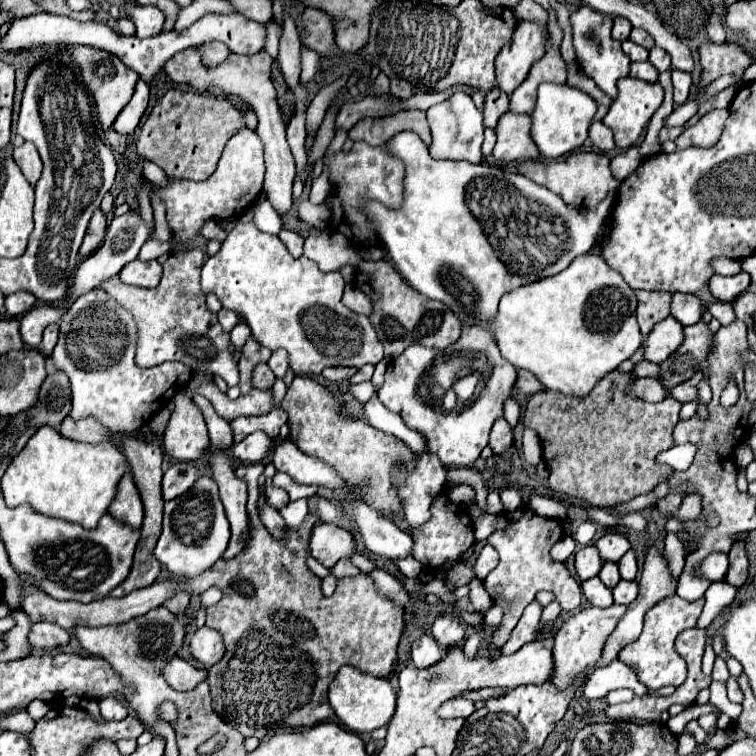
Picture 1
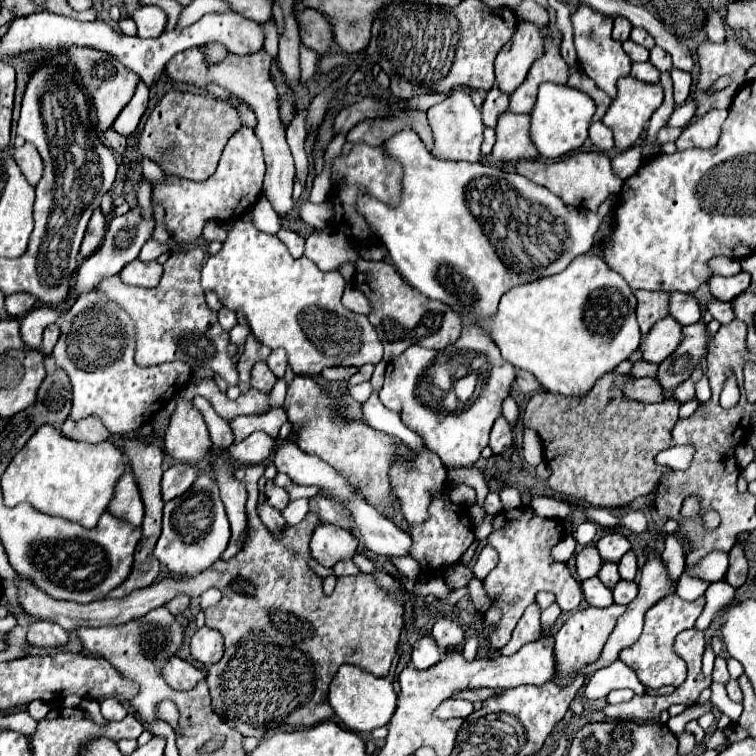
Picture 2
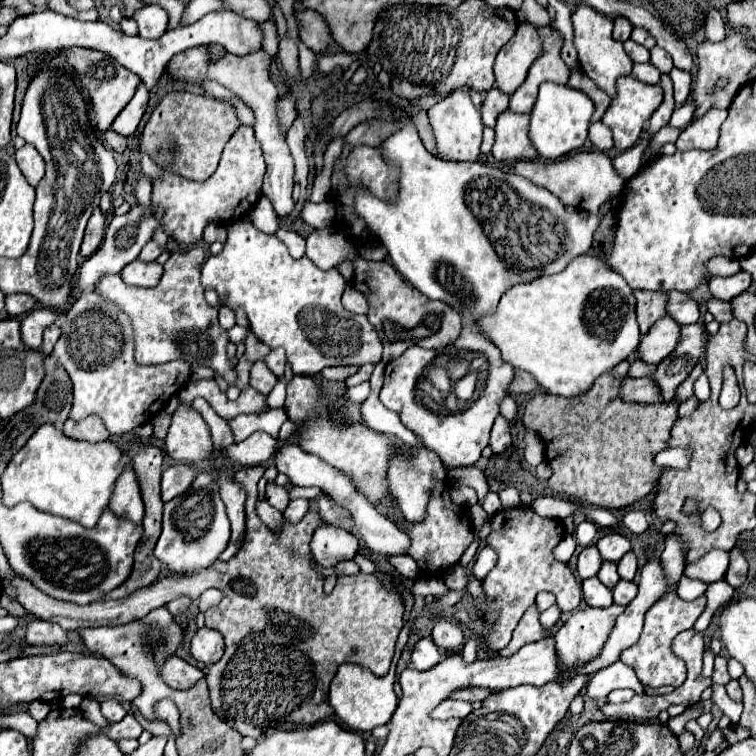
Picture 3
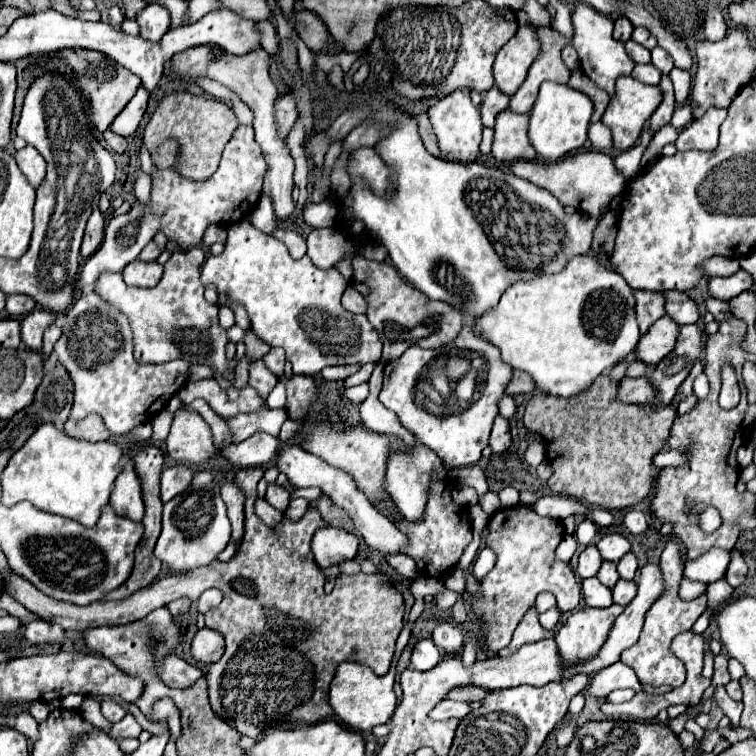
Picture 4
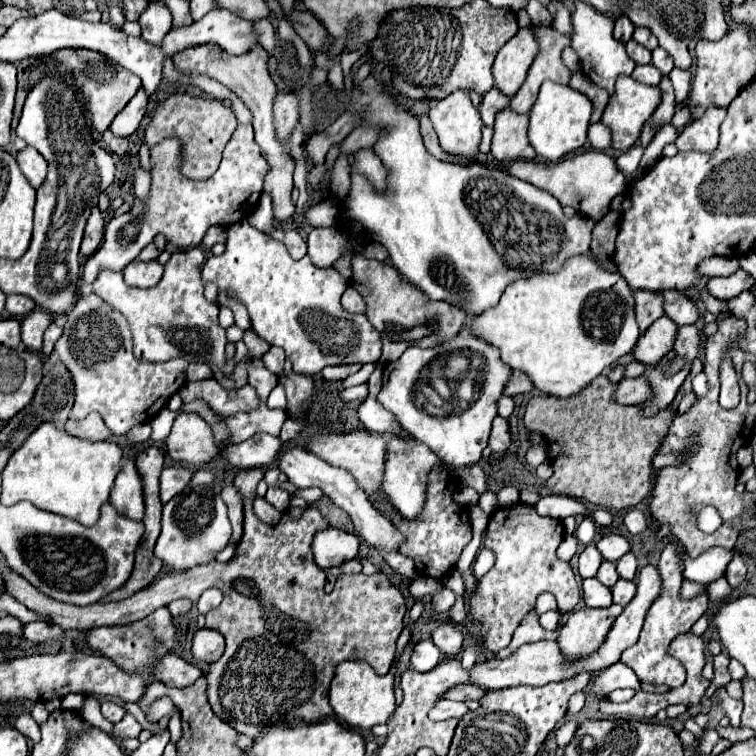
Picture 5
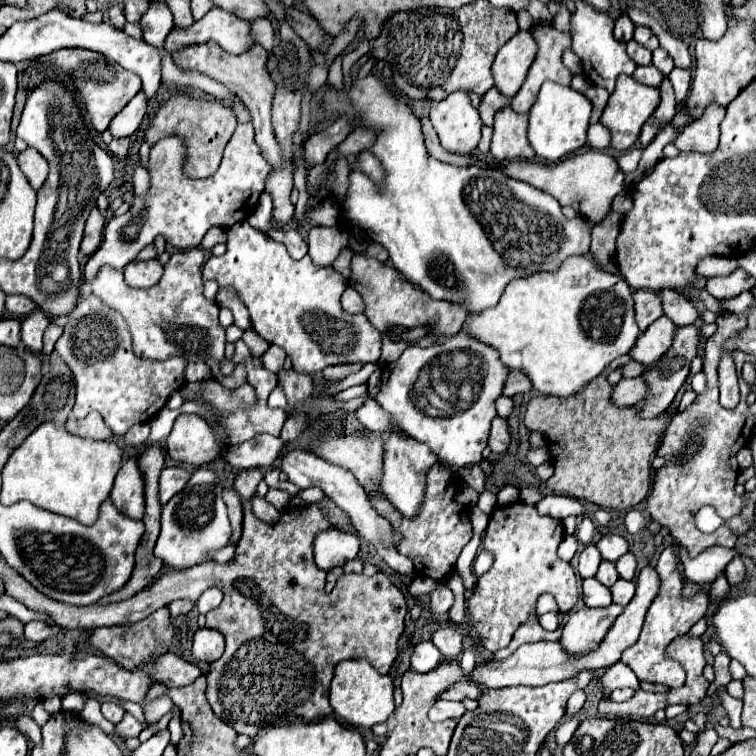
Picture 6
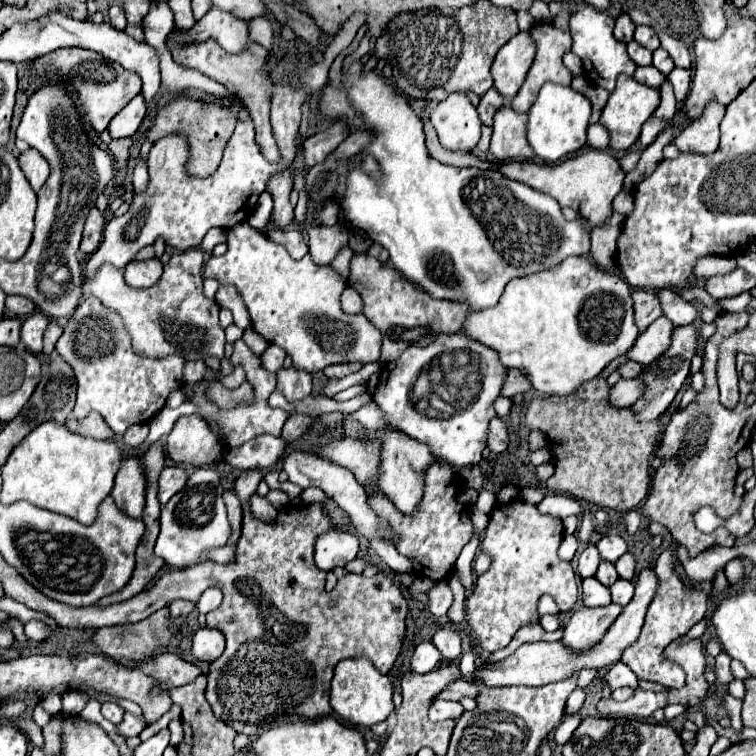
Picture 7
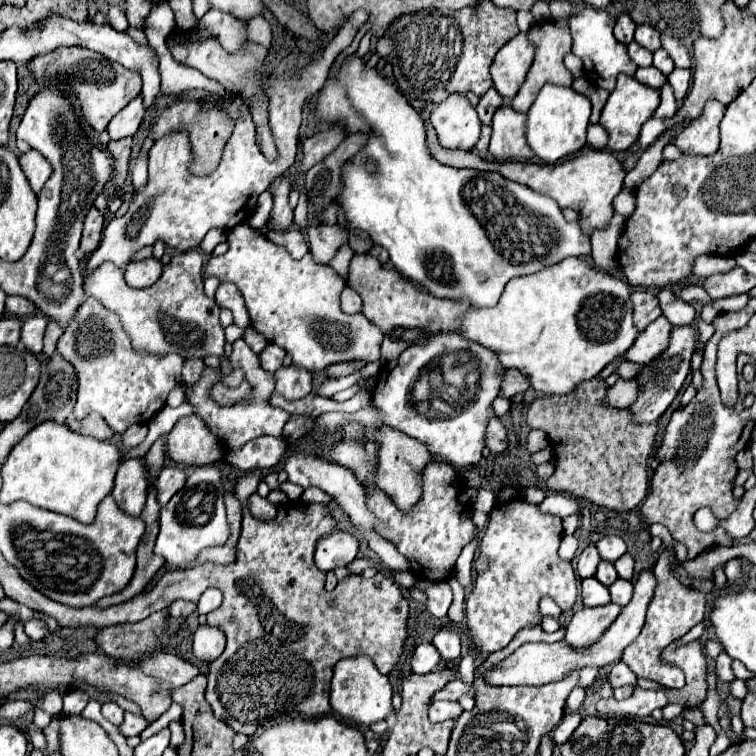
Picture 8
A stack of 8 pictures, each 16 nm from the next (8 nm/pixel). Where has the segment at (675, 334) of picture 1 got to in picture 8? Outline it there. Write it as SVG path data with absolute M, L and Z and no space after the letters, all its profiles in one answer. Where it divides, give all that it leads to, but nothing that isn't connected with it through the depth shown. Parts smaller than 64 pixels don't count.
M660 316L654 322L650 322L646 326L646 330L642 330L638 334L636 342L628 348L628 352L624 354L624 358L630 360L630 362L636 362L640 366L652 362L668 346L670 330L672 330L672 324L664 316Z

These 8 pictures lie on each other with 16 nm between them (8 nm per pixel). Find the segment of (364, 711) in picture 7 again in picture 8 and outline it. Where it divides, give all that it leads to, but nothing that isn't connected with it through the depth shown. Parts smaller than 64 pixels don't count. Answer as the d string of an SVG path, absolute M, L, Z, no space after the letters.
M350 656L342 658L334 666L332 690L330 690L330 706L336 714L352 724L370 726L374 722L384 720L392 712L392 686L388 676L380 674L374 662L368 656Z

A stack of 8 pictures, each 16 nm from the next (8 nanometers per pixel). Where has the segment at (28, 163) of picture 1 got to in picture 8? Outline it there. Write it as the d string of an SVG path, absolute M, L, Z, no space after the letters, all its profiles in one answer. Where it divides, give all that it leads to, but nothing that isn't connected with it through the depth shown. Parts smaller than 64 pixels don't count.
M30 150L30 152L26 152L26 154L20 156L20 166L22 166L22 170L24 170L24 174L26 174L32 190L36 194L40 194L42 186L52 176L52 166L48 164L48 160L40 152Z

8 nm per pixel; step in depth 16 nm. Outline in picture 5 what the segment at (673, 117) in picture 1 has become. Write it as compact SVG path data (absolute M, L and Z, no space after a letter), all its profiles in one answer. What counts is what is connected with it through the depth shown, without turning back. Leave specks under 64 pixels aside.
M678 106L676 108L676 114L674 114L674 118L672 118L672 124L678 128L678 130L682 130L686 124L690 124L690 112L688 112L688 108L686 106Z

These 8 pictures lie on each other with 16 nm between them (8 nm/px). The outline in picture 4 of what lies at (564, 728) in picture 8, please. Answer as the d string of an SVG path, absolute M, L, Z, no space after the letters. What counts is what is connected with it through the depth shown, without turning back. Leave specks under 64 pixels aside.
M566 720L566 722L556 730L556 742L558 742L558 748L560 750L564 750L564 748L570 744L570 740L574 738L574 732L576 732L576 722L572 722L572 720Z

